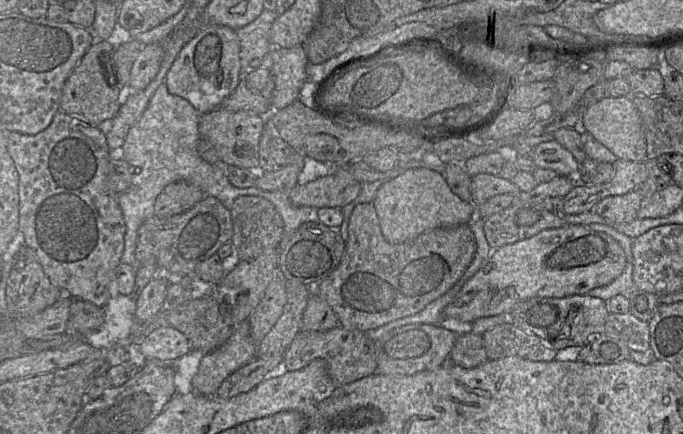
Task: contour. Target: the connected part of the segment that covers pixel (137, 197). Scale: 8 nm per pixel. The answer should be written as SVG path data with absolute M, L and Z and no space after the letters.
M163 82L156 89L138 121L129 130L119 151L119 156L129 164L132 173L130 186L118 194L118 204L126 227L121 263L137 265L135 251L138 229L142 223L155 216L154 204L157 196L168 184L178 180L196 185L205 195L217 198L229 210L239 196L259 196L267 199L283 220L284 234L294 232L302 223L314 217L316 209L293 205L289 199L289 191L265 191L256 185L237 188L228 180L225 167L202 159L198 153L201 139L200 116L186 99L171 94Z

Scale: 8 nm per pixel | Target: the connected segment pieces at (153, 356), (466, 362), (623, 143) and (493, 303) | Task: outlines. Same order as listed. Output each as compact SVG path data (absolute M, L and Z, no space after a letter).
M168 325L151 329L139 344L139 353L146 360L174 361L190 350L187 338Z
M470 331L462 332L458 336L449 356L454 365L467 369L479 366L488 360L482 335Z
M608 96L587 105L581 111L579 127L613 152L618 159L633 162L646 161L647 145L641 117L630 96Z
M566 224L492 250L481 268L462 286L444 316L451 324L467 325L482 317L511 313L516 305L535 297L585 295L621 275L626 256L621 245L589 225Z

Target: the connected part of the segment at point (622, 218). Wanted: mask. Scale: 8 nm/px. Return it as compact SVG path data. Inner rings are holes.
M632 190L623 195L605 197L590 211L613 223L627 224L638 218L642 199L636 190Z

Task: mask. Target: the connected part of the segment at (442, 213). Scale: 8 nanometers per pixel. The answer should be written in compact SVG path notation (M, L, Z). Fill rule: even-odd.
M413 168L385 182L376 191L375 207L382 235L390 244L408 242L435 229L469 224L476 217L476 206L464 201L449 188L440 173L428 168Z

